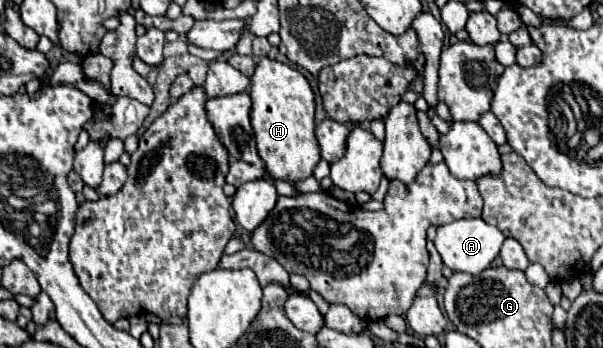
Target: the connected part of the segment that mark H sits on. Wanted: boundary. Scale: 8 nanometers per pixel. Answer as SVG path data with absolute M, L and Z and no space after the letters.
M261 57L255 75L251 77L249 95L253 101L251 125L255 131L257 153L263 159L267 173L275 181L281 179L289 183L311 177L321 155L315 139L315 95L305 75L289 65Z

